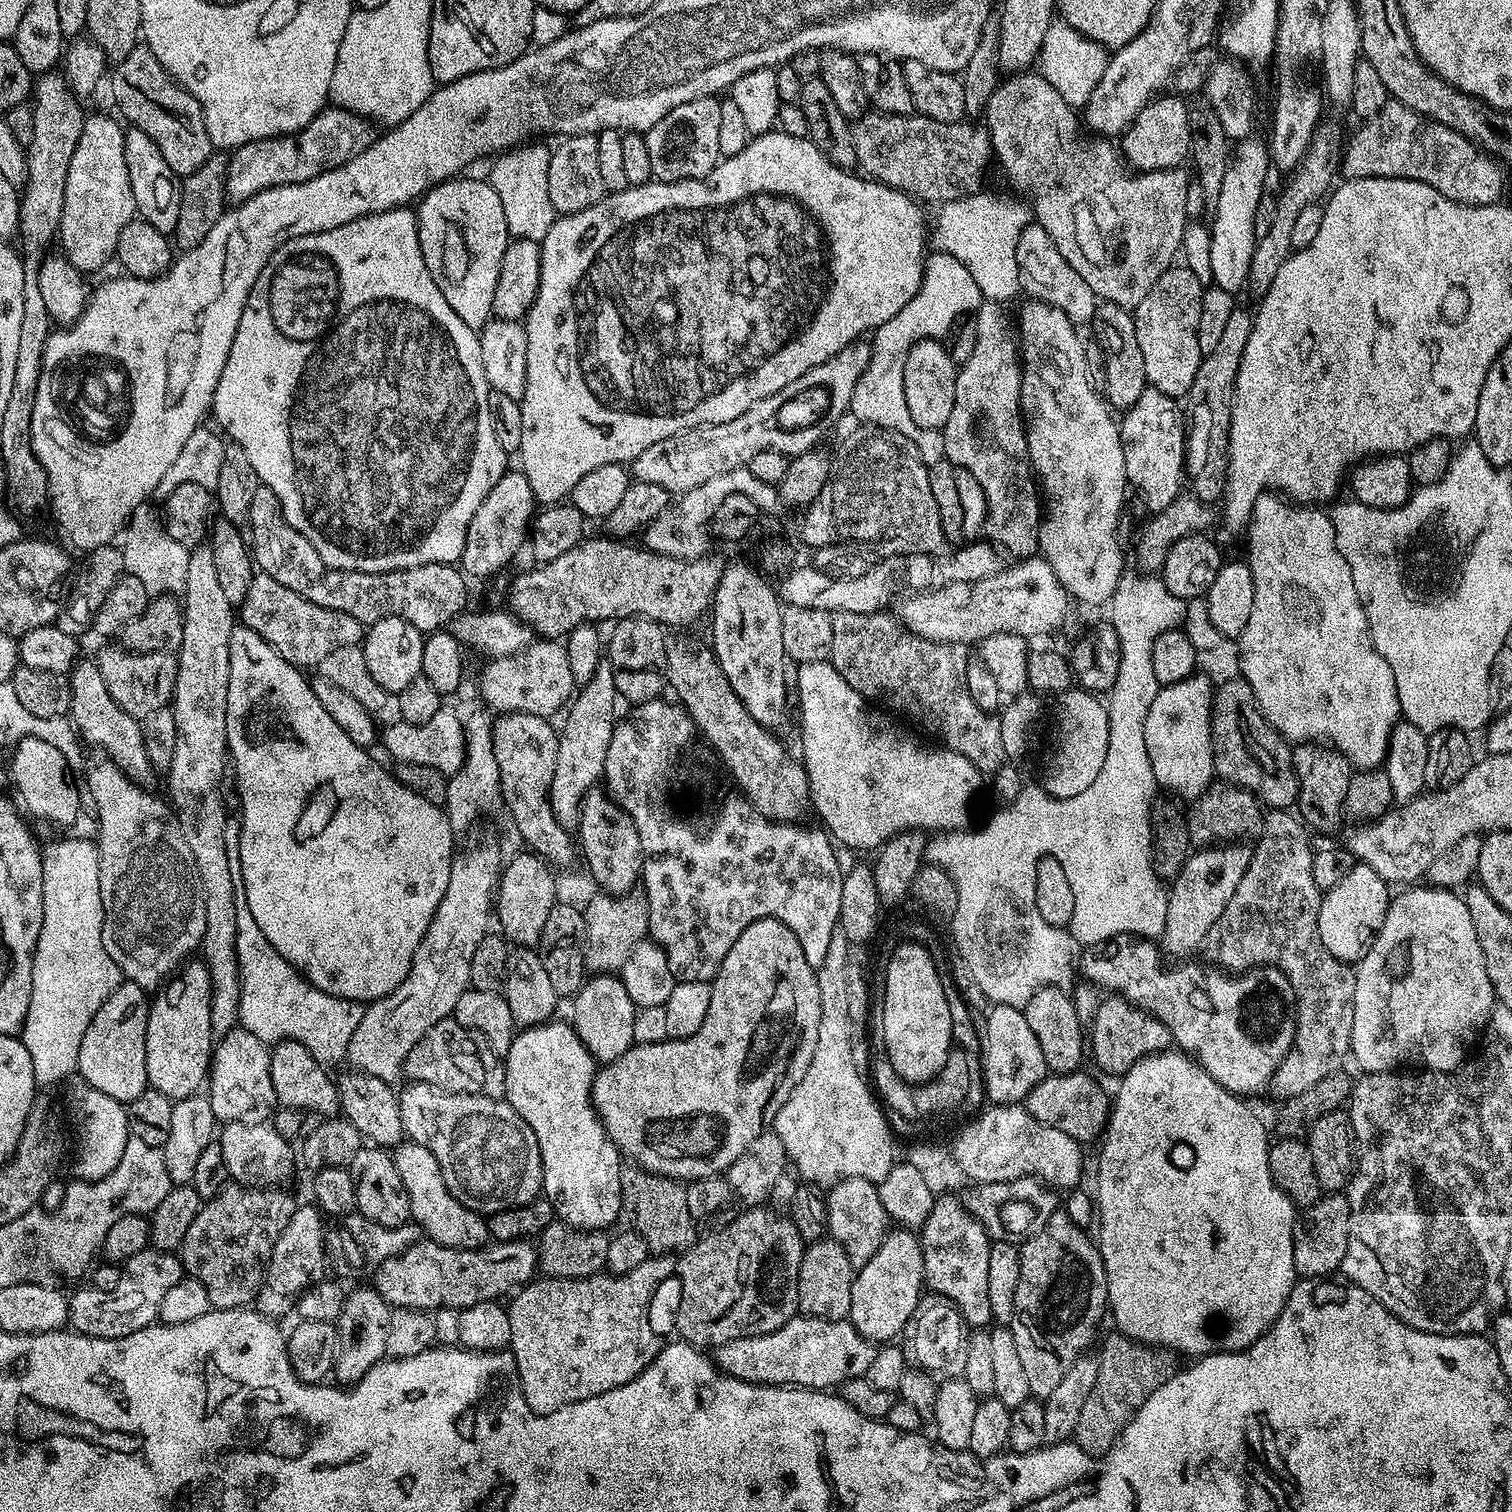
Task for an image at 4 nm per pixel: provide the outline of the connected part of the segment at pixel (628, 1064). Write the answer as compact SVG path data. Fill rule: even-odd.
M762 918L750 922L738 938L734 938L734 946L730 946L730 954L722 958L718 974L711 980L710 1010L706 1010L706 1022L698 1026L694 1034L681 1040L671 1038L653 1044L633 1044L622 1058L603 1065L597 1071L592 1083L592 1105L600 1115L606 1134L620 1151L621 1157L628 1156L633 1165L645 1168L659 1176L669 1176L671 1180L687 1182L701 1180L707 1176L719 1176L727 1173L728 1167L743 1154L746 1146L754 1142L766 1130L764 1119L777 1107L778 1101L783 1102L788 1095L802 1082L802 1074L806 1074L806 1066L810 1066L810 1058L814 1058L814 1045L818 1043L818 1018L820 1017L820 999L818 998L818 978L816 969L806 962L806 954L802 954L802 946L798 946L798 938L782 922L774 918Z

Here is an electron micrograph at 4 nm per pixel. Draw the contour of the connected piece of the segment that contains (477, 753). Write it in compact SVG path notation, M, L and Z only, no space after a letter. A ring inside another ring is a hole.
M487 711L484 712L476 712L472 717L464 720L464 741L466 742L464 766L448 780L446 802L443 807L454 830L468 828L479 816L488 816L491 812L501 811L502 808L498 758L494 758L492 741L493 717Z

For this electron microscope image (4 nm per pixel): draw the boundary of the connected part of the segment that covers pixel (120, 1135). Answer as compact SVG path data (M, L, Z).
M76 1078L67 1085L64 1100L68 1103L68 1120L76 1131L76 1173L78 1180L101 1180L118 1166L126 1142L130 1138L128 1130L128 1109L121 1101L94 1090L85 1080Z

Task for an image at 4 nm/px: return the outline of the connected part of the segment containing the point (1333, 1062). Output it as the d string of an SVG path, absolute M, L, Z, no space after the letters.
M1272 810L1265 815L1264 828L1252 848L1246 874L1242 874L1238 890L1234 890L1230 902L1226 902L1220 923L1207 939L1209 945L1216 944L1216 948L1207 949L1207 959L1229 973L1239 974L1249 968L1265 967L1282 970L1282 974L1290 978L1290 986L1296 995L1296 1029L1290 1050L1272 1075L1270 1085L1270 1092L1280 1102L1294 1098L1294 1094L1302 1094L1302 1090L1314 1086L1314 1082L1322 1082L1322 1078L1331 1072L1341 1071L1343 1064L1340 1063L1349 1059L1352 1047L1356 974L1349 965L1334 958L1326 946L1322 946L1322 938L1318 934L1318 910L1322 893L1318 886L1314 886L1314 873L1310 870L1314 848L1308 845L1307 835L1309 833L1305 825L1291 811Z

